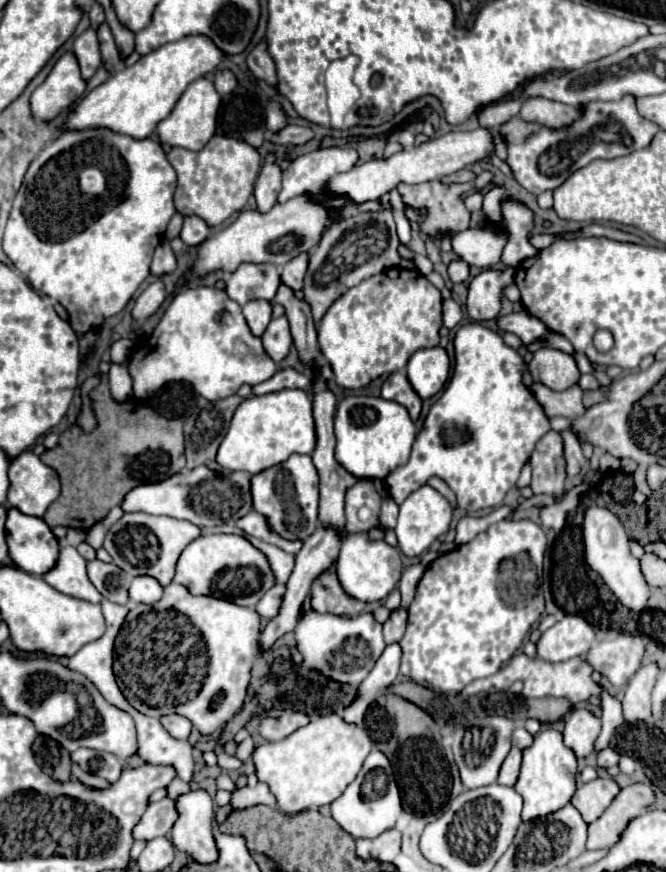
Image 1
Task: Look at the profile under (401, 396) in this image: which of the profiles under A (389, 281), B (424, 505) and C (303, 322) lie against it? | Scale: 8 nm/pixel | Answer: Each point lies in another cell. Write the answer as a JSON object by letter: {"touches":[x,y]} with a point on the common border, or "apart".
{"A":{"touches":[395,371]},"B":"apart","C":"apart"}

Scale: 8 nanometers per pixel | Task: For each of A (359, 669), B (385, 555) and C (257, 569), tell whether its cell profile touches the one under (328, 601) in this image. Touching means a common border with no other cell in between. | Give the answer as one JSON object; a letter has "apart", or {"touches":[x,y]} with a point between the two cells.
{"A":{"touches":[337,614]},"B":{"touches":[345,591]},"C":"apart"}

